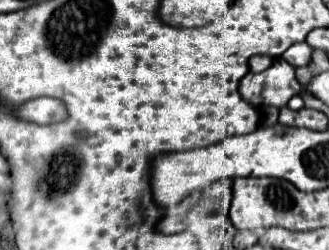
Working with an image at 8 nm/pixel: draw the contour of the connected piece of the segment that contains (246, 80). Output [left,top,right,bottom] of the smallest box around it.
[240,58,302,108]

